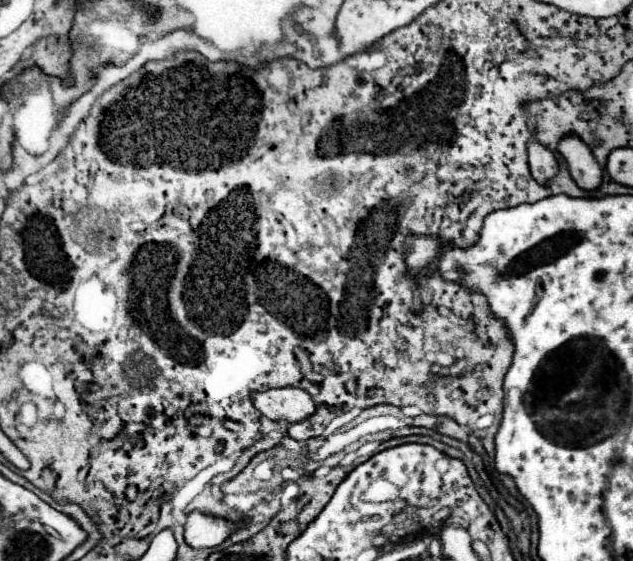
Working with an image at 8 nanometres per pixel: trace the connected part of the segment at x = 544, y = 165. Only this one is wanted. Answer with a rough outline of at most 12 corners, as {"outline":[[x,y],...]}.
{"outline":[[529,142],[529,168],[539,184],[559,172],[553,152]]}

